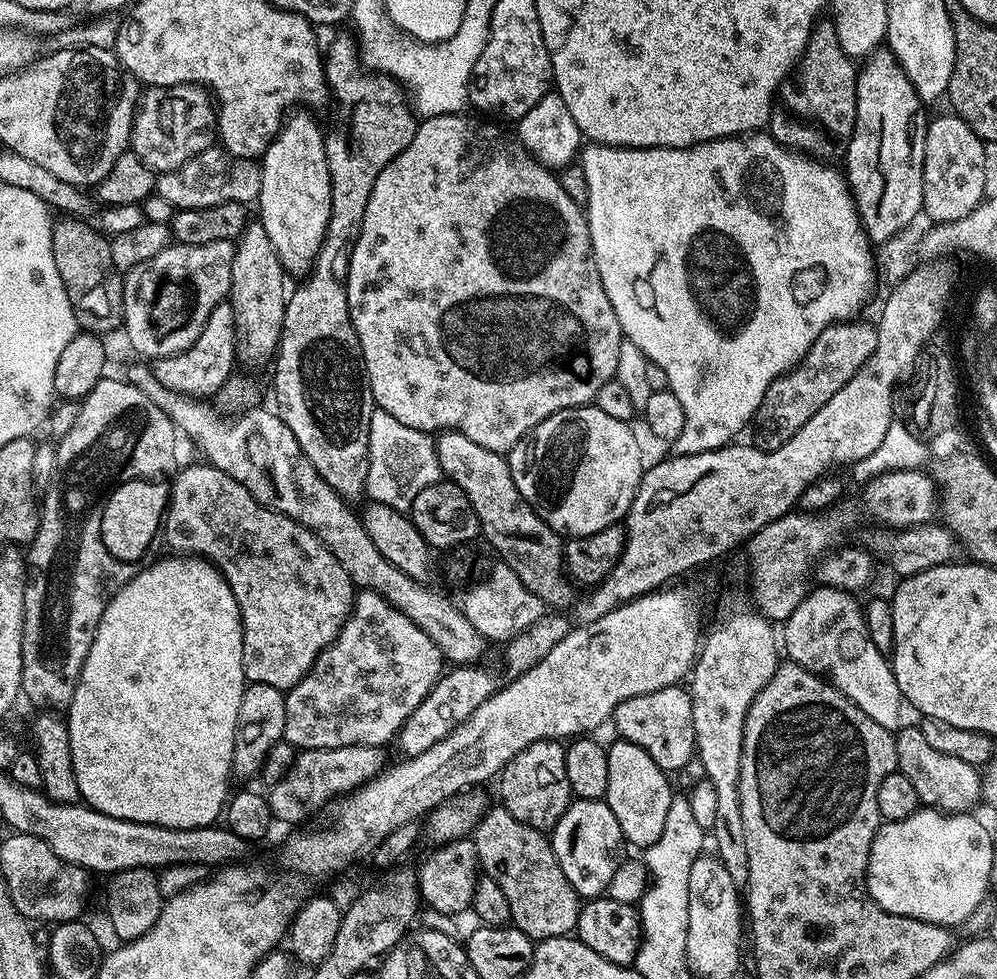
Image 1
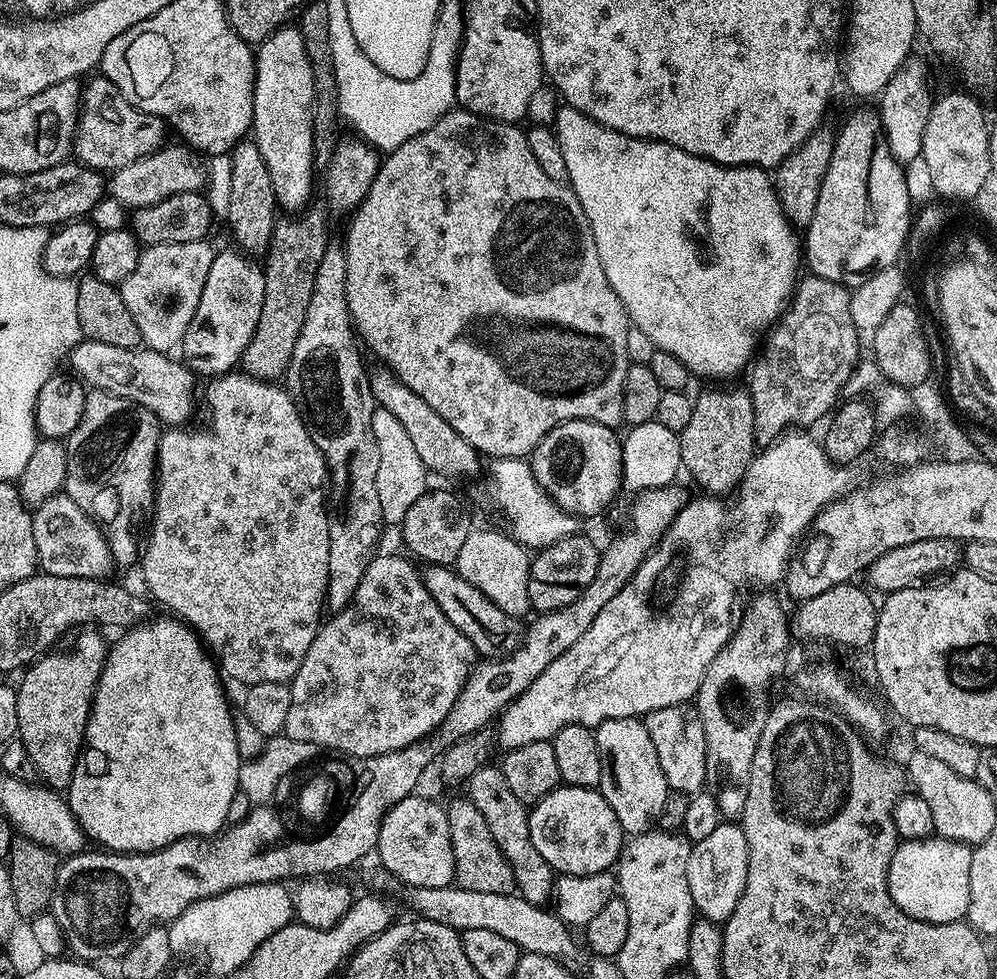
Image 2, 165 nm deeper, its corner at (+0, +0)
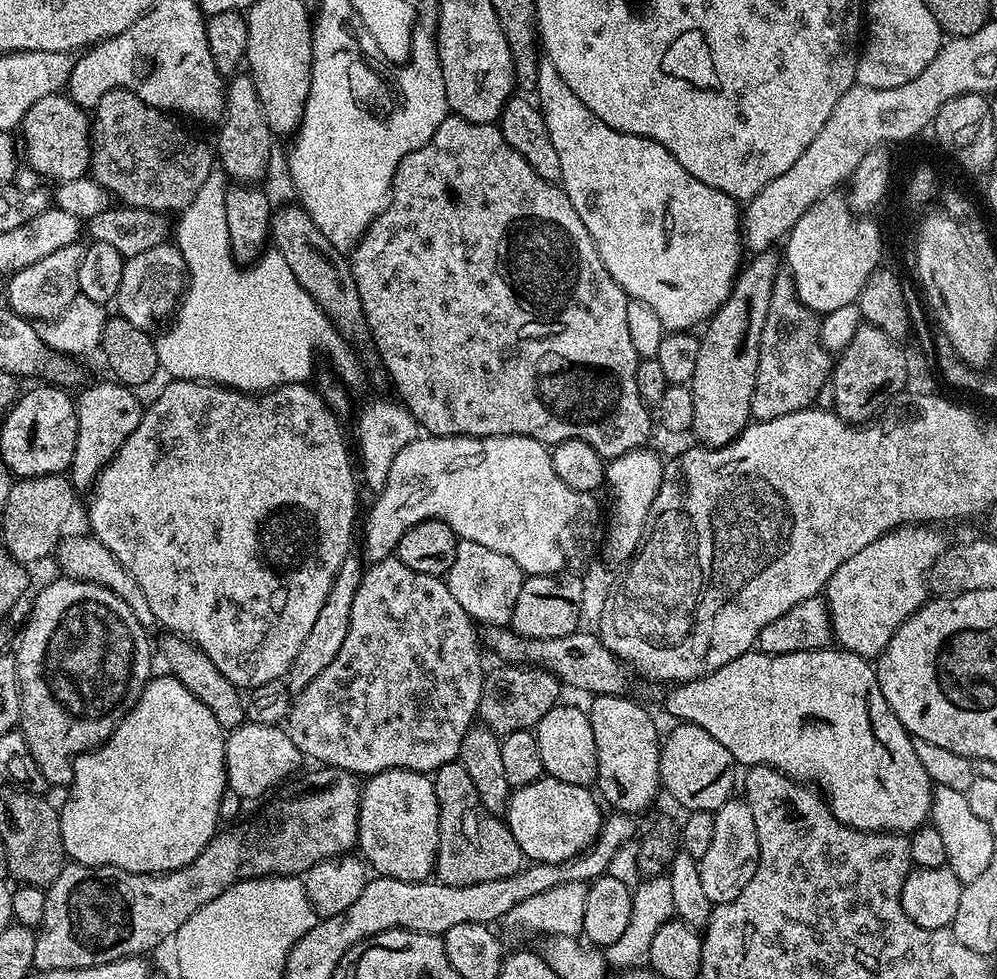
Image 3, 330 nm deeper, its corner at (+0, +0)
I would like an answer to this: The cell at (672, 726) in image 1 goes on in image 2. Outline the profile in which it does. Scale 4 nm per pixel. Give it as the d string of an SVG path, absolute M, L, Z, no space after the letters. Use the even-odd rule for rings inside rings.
M666 706L662 710L654 710L643 717L646 730L650 730L650 738L654 741L654 750L658 754L658 763L662 766L662 774L666 774L669 789L674 792L695 794L705 787L706 774L706 730L702 730L702 718L692 706Z

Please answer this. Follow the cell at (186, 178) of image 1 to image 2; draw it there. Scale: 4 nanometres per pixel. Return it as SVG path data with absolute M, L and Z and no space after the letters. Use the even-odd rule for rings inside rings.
M170 144L129 166L115 169L108 180L108 192L125 207L135 210L150 207L180 193L200 192L207 185L207 167L203 159L185 144Z

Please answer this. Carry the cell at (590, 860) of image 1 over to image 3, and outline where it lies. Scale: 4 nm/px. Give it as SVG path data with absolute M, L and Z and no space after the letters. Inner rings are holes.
M545 775L530 782L530 786L515 789L508 797L506 823L514 842L529 861L538 864L561 864L580 852L587 852L600 837L602 804L591 787L574 786L570 782L558 782Z

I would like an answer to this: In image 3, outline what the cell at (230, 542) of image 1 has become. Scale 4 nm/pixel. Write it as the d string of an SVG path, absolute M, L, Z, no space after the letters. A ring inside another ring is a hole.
M169 379L167 383L160 397L149 408L147 405L143 409L134 434L126 438L112 461L96 475L96 483L90 489L92 497L88 500L91 535L108 547L110 554L137 580L157 621L165 624L168 627L165 629L171 633L198 645L206 658L210 658L210 662L214 662L214 666L218 666L218 670L222 670L222 674L226 674L226 678L230 678L237 688L251 690L266 682L284 680L294 658L298 658L298 650L302 650L302 642L306 642L318 613L322 611L322 602L326 602L330 594L338 566L353 549L352 535L358 532L358 472L356 468L352 469L353 449L352 452L348 449L344 428L336 421L339 420L337 413L329 408L319 391L307 383L283 384L280 388L271 388L269 392L259 394L237 392L234 388L203 380Z

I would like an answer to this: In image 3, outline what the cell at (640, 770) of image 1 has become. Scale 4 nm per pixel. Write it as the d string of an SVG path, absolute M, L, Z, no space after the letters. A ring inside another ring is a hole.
M596 694L591 697L592 705L587 705L586 711L590 718L590 730L594 730L594 746L598 746L598 774L596 775L595 787L600 788L599 795L602 797L603 803L608 804L620 814L637 814L636 812L644 812L656 800L656 795L661 795L662 785L660 782L660 745L662 743L661 733L656 733L656 724L652 721L652 716L640 704L635 704L632 698L628 696L609 696L607 694Z

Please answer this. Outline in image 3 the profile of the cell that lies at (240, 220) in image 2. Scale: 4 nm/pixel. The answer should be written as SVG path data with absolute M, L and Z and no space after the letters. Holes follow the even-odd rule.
M233 75L227 81L224 115L218 124L220 137L217 138L216 144L214 140L214 148L218 153L219 167L225 177L236 182L260 182L268 172L268 159L272 156L274 134L266 122L266 114L262 110L262 102L251 75L240 75Z

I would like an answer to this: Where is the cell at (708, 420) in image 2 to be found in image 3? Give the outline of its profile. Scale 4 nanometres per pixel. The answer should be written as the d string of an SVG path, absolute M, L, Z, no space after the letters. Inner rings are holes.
M771 247L753 255L751 259L752 262L745 263L736 279L732 281L732 289L726 302L722 302L720 309L702 328L698 362L694 365L694 378L690 385L694 394L694 422L690 432L691 435L696 435L700 439L697 441L704 446L729 444L734 438L741 436L752 420L750 398L754 398L762 326L766 326L766 314L770 310L770 294L774 294L774 278L782 267L782 256L775 247Z

